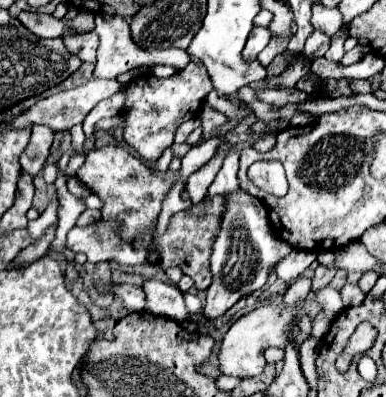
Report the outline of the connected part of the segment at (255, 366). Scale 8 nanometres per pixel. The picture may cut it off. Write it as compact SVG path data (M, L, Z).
M279 301L273 303L265 303L249 313L245 313L243 317L239 317L231 329L225 333L219 353L217 353L217 363L219 363L219 371L223 375L231 375L231 377L255 377L261 375L265 369L265 349L275 345L275 347L285 347L287 341L295 341L297 335L297 327L295 327L295 319L299 313L303 313L303 305L299 307L289 307L289 309L281 309Z

